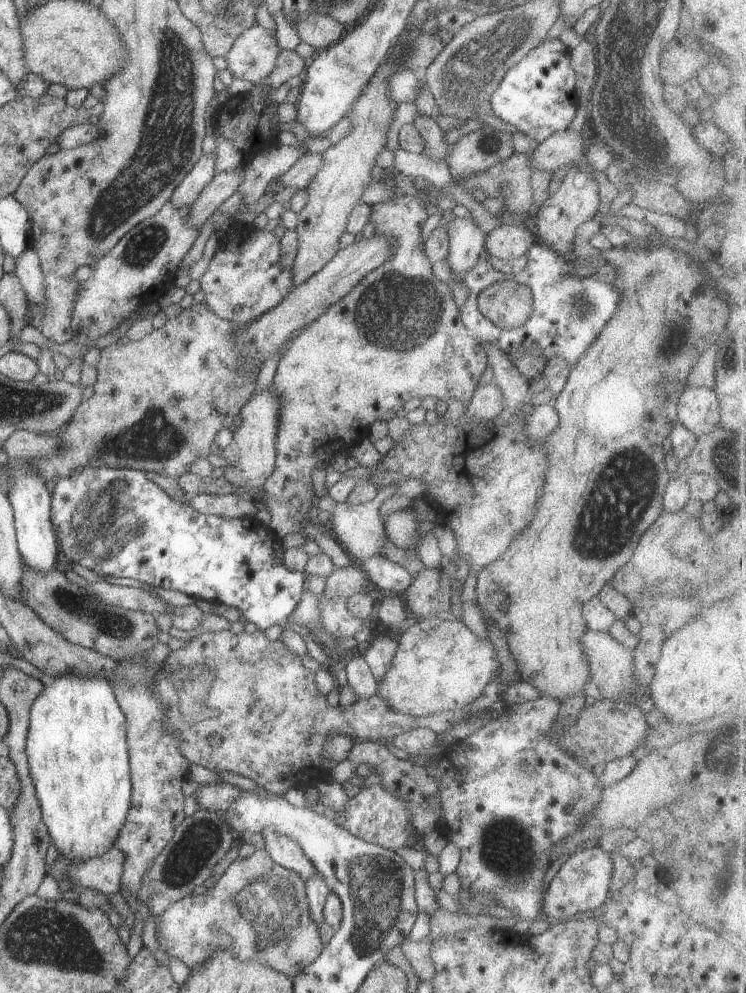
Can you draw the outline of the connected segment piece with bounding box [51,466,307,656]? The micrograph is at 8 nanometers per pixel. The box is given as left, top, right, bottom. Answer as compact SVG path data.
M82 468L82 470L74 470L70 474L70 478L60 478L57 480L54 490L51 494L51 514L52 524L58 536L58 542L62 545L62 550L68 555L72 562L77 561L92 572L96 572L97 576L102 578L106 576L116 576L118 578L134 578L146 585L161 586L161 588L169 588L172 590L180 590L188 596L195 599L208 600L216 605L226 604L237 608L242 613L242 619L245 622L256 624L260 630L265 630L270 626L280 626L283 632L279 641L286 644L286 648L297 656L304 656L307 653L306 642L303 639L302 632L295 627L290 621L290 616L301 600L302 592L304 592L304 581L307 575L303 572L291 571L286 568L283 561L285 547L282 545L281 539L270 530L270 527L262 525L256 519L234 519L228 520L216 515L205 515L194 510L191 505L180 504L180 501L172 499L160 486L156 485L152 480L148 480L145 472L141 470L130 470L129 468Z

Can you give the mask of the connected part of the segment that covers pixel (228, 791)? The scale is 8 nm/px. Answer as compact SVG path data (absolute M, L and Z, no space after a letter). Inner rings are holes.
M218 780L212 784L200 786L200 789L193 795L198 800L200 810L224 814L240 798L240 794L242 794L241 788Z

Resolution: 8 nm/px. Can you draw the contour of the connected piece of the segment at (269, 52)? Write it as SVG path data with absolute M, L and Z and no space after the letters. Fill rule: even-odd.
M255 24L242 32L238 40L233 41L225 59L227 69L232 72L234 79L258 85L275 71L280 54L283 52L278 46L276 36Z

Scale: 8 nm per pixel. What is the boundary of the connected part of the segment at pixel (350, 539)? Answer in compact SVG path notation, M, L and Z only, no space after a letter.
M400 484L381 486L378 494L365 505L348 506L347 502L337 503L336 512L332 513L333 527L331 533L356 563L363 563L376 554L385 556L382 550L387 543L388 536L379 510L383 503L392 497L398 488L401 488L400 486Z

